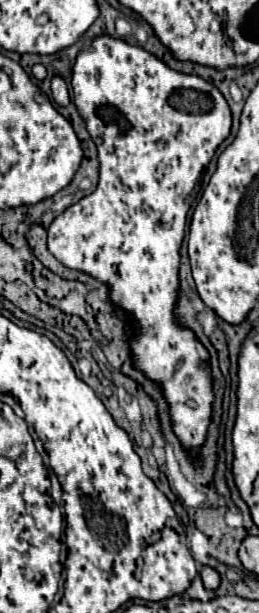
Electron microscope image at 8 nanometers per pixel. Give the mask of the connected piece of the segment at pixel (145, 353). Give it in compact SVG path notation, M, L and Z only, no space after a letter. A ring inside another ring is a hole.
M98 36L92 42L90 52L78 54L72 74L72 92L74 104L98 148L100 182L90 196L82 198L78 204L66 208L60 216L56 216L56 220L48 228L48 250L64 266L72 270L82 270L110 284L112 300L138 320L140 332L136 332L130 340L134 366L140 368L148 378L162 384L162 390L170 404L174 432L184 448L198 448L206 438L214 400L212 376L210 368L206 366L208 352L190 330L176 326L172 310L178 294L178 250L184 238L186 214L196 198L194 194L198 190L202 170L212 160L216 148L230 134L230 108L214 84L202 80L200 76L176 72L144 48L132 46L112 36ZM102 106L134 108L134 114L130 116L130 128L126 132L120 132L116 124L108 124L98 114Z

